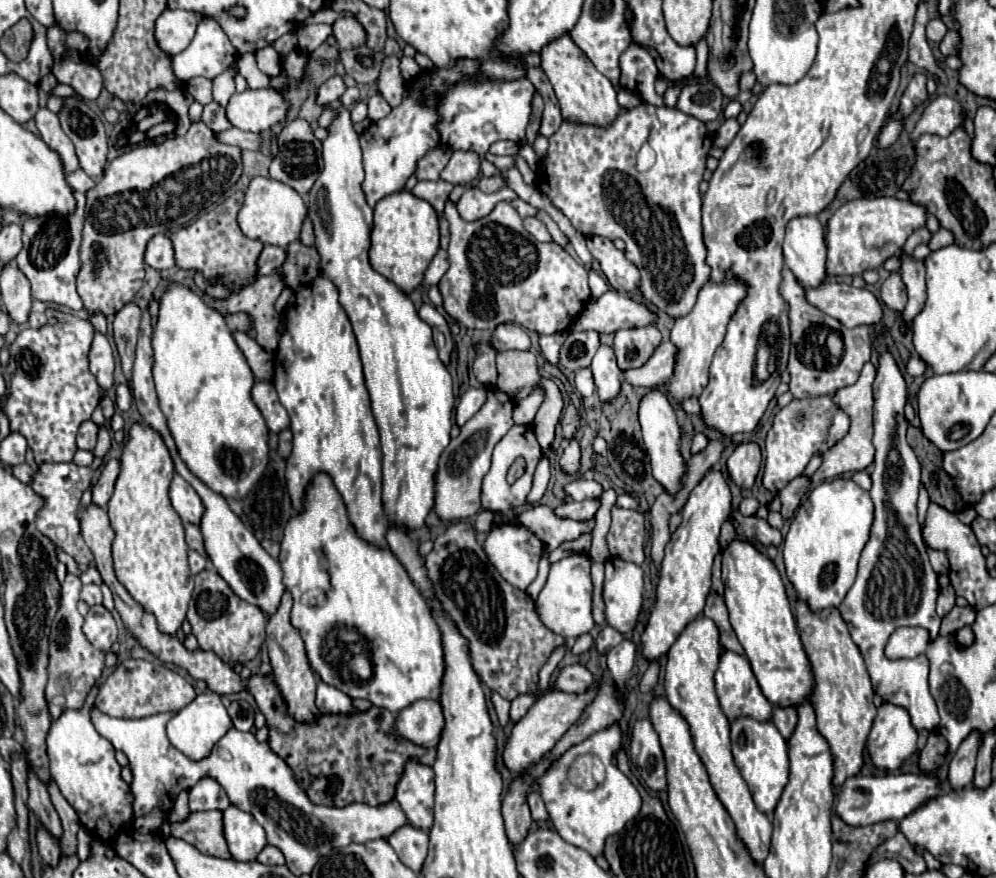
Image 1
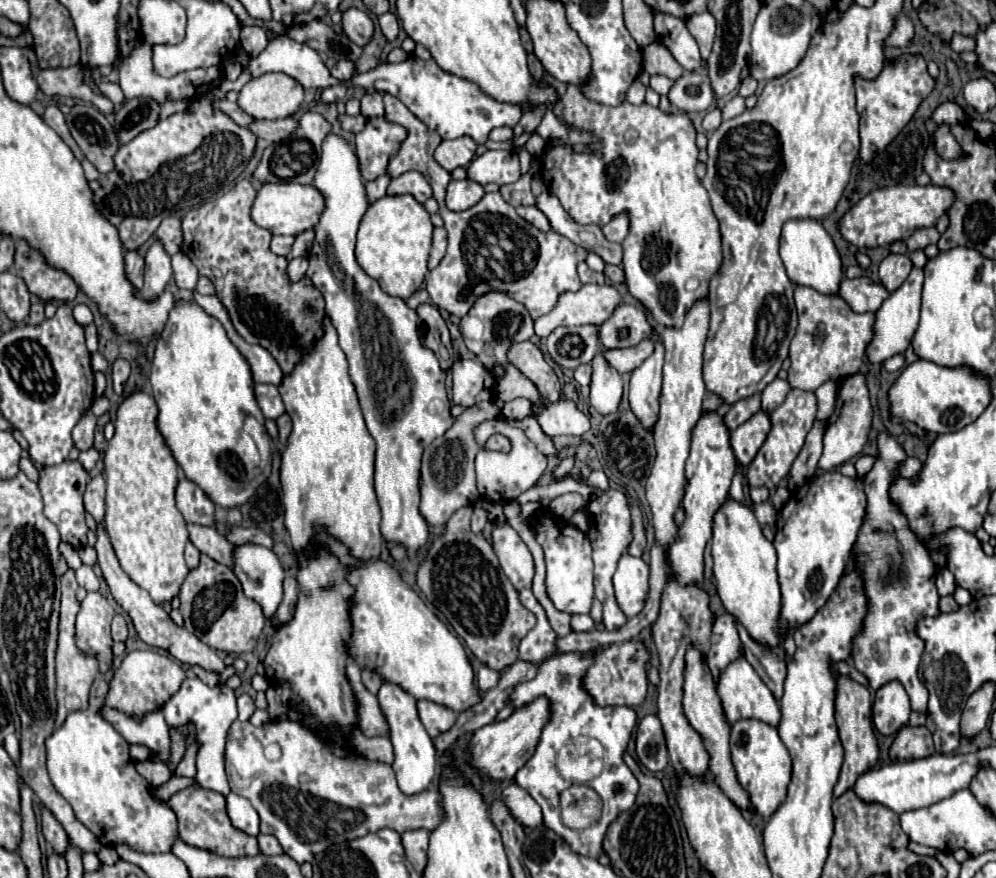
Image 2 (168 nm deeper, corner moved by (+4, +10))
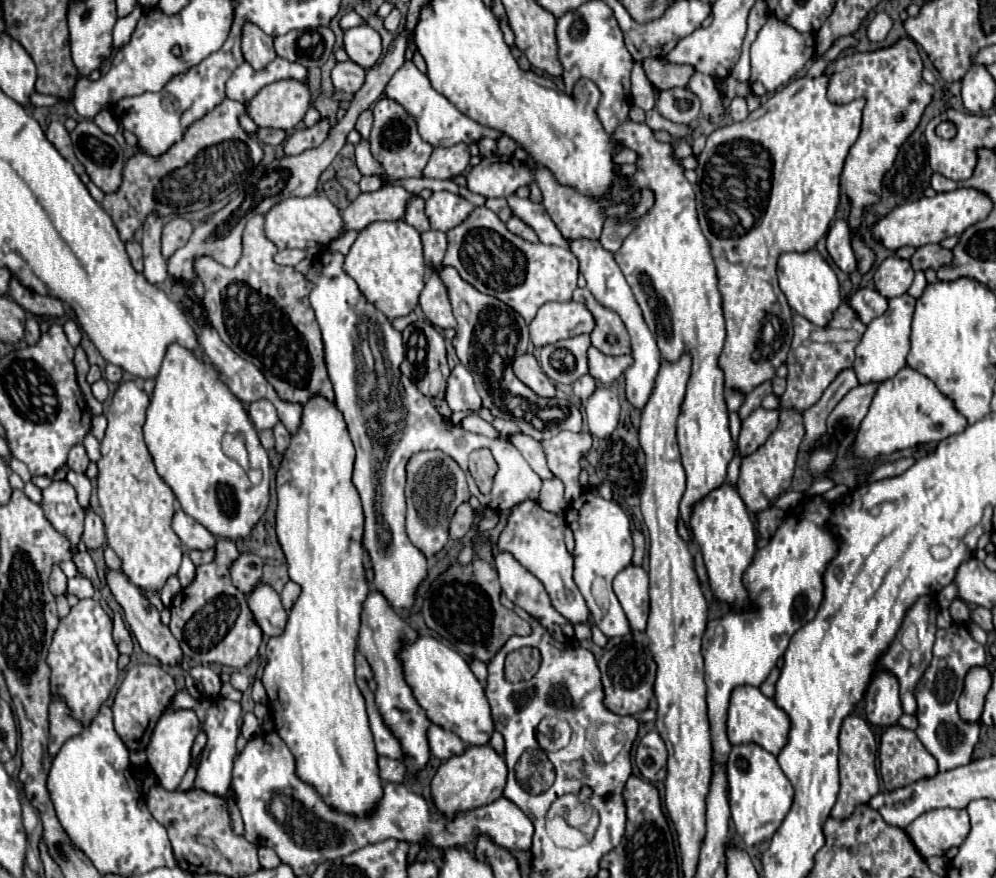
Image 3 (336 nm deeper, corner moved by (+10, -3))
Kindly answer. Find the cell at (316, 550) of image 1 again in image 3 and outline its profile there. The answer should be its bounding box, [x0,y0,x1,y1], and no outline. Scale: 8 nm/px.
[402,636,494,746]

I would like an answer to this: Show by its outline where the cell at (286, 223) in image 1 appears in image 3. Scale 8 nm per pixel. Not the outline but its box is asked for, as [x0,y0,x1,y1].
[264,194,344,250]

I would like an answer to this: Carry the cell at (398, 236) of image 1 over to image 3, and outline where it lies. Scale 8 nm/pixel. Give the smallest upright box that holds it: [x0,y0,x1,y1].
[344,220,426,320]

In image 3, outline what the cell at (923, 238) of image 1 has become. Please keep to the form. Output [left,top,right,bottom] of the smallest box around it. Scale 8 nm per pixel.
[910,244,954,270]

